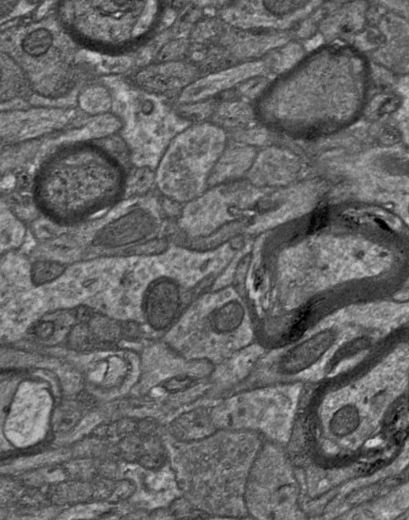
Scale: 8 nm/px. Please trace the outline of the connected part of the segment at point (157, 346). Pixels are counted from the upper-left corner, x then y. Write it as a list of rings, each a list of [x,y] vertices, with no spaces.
[[[160,340],[145,343],[139,354],[141,374],[130,397],[156,397],[167,380],[178,376],[204,380],[215,367],[206,359],[187,360]]]

